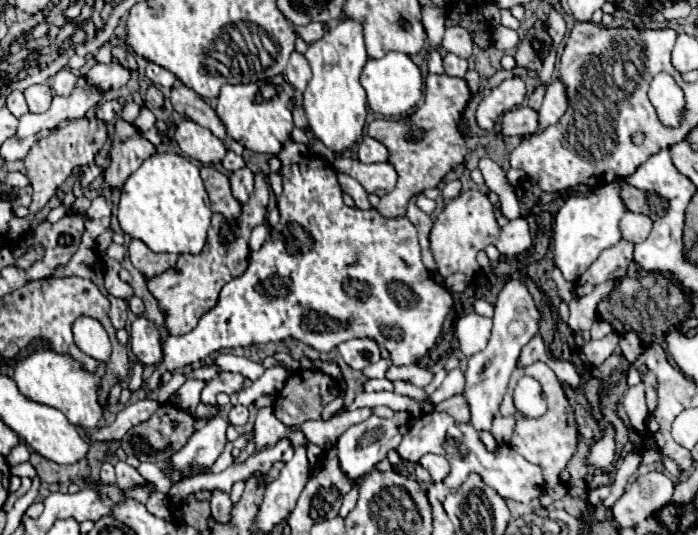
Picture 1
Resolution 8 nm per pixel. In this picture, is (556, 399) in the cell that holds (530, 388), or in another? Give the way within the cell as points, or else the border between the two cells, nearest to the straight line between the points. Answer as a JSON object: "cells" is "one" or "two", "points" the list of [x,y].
{"cells":"two","points":[[515,412],[513,402],[514,387],[523,376],[532,376],[541,383],[542,389],[544,389],[548,410],[545,415],[535,421],[527,421]]}

